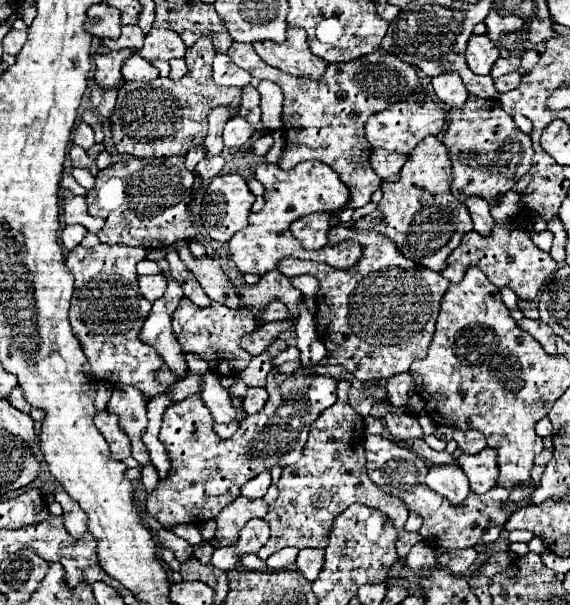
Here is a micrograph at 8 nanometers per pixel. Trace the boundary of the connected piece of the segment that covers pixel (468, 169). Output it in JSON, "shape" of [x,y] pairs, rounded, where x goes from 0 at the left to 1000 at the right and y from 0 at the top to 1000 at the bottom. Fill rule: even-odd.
{"shape":[[[825,159],[814,175],[793,179],[786,192],[789,202],[775,221],[775,235],[786,241],[793,261],[793,321],[807,334],[818,334],[818,327],[825,324],[839,324],[856,337],[870,337],[870,327],[902,314],[905,301],[930,284],[930,228],[905,212],[898,192],[877,179],[877,169],[870,162],[849,165]]]}

